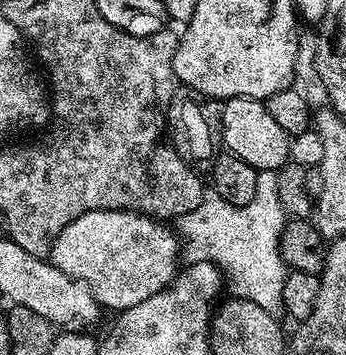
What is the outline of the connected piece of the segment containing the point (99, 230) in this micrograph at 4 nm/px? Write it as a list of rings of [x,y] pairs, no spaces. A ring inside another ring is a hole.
[[[93,210],[76,220],[72,220],[72,224],[68,224],[68,228],[64,228],[64,232],[60,232],[60,236],[54,242],[54,247],[50,249],[48,258],[56,268],[60,268],[60,272],[64,272],[69,278],[75,278],[78,282],[85,282],[99,307],[106,309],[107,306],[108,309],[114,310],[113,312],[121,312],[140,304],[144,300],[148,300],[148,296],[156,296],[156,292],[165,290],[167,286],[173,283],[174,275],[180,266],[180,263],[178,263],[178,246],[180,250],[180,242],[176,237],[175,231],[173,234],[166,226],[169,225],[159,224],[155,219],[145,214],[133,214],[130,210]]]

